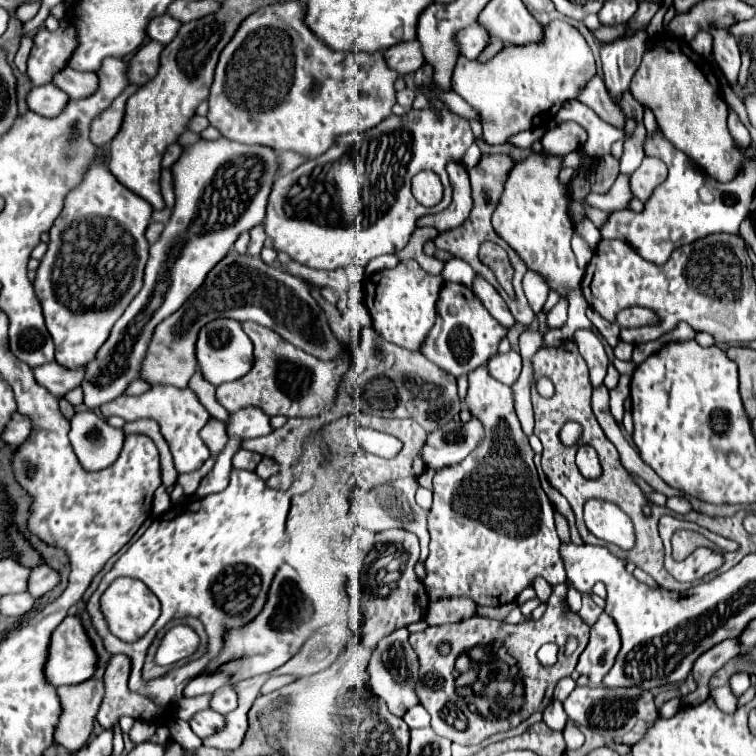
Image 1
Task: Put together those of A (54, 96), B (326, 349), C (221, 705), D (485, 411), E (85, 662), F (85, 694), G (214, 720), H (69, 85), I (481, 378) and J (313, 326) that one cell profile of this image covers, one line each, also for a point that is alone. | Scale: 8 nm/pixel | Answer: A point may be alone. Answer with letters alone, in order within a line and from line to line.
A
B J
C
D I
E
F
G
H

